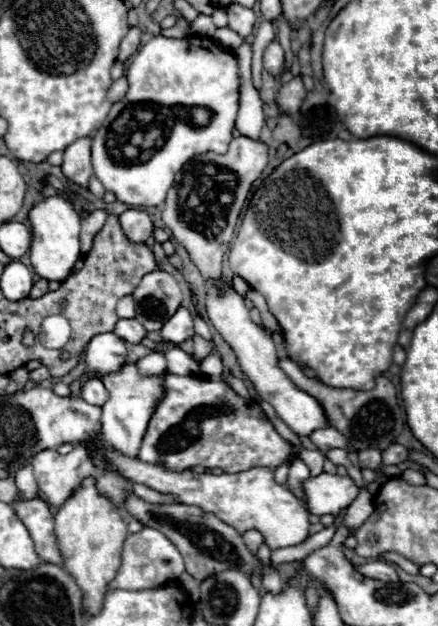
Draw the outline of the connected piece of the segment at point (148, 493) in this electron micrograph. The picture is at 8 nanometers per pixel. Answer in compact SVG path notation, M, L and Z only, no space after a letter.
M135 483L135 485L133 485L133 493L135 493L139 499L143 499L143 501L147 501L147 503L153 503L153 505L165 505L165 503L173 505L173 503L179 503L173 495L169 495L169 493L159 493L159 491L155 491L155 489L147 487L147 485L141 485L141 483Z

